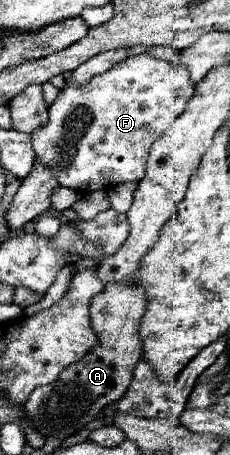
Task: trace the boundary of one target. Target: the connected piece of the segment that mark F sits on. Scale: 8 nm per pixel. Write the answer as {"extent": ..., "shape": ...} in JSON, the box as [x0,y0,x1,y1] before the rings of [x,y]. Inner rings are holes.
{"extent":[32,54,192,192],"shape":[[[148,54],[126,58],[86,86],[60,90],[50,120],[32,134],[36,162],[44,164],[60,186],[94,192],[122,182],[140,182],[150,146],[176,122],[192,98],[188,72]]]}

